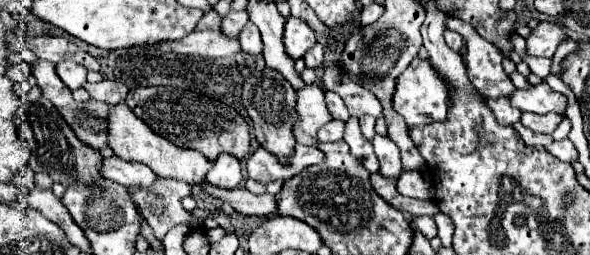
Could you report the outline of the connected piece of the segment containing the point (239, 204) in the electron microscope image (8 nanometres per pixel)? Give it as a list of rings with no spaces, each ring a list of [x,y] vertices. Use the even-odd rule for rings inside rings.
[[[204,184],[206,192],[212,194],[214,198],[228,202],[236,212],[244,216],[260,216],[260,218],[270,218],[278,214],[278,198],[272,194],[252,194],[246,188],[236,188],[236,190],[222,190],[222,188],[212,188],[210,184]]]

